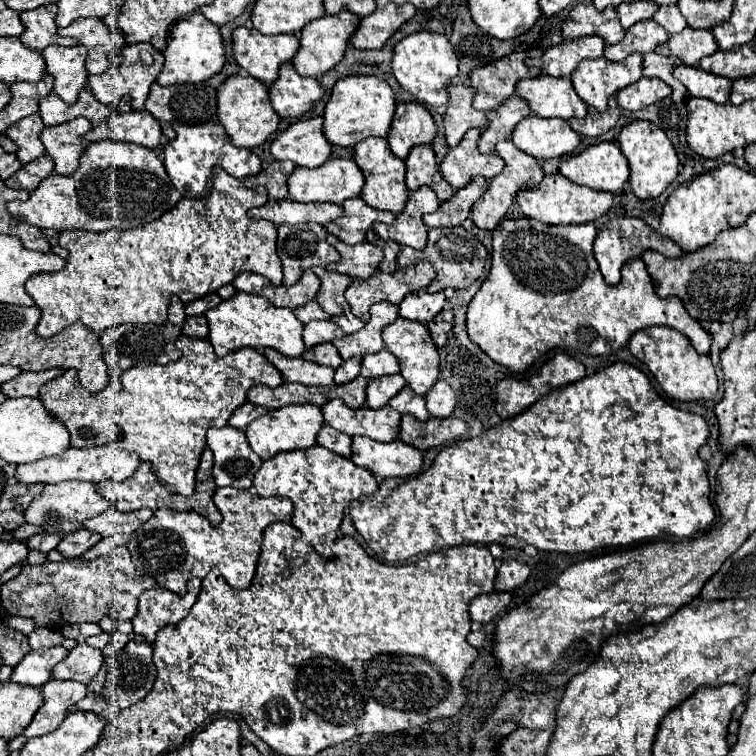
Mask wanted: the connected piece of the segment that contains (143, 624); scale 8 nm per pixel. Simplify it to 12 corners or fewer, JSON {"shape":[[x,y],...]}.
{"shape":[[201,579],[187,595],[157,587],[143,591],[133,631],[149,643],[157,633],[187,617]]}

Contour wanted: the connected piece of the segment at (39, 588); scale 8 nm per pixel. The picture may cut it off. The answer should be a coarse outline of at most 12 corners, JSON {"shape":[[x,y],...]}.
{"shape":[[111,557],[25,565],[1,585],[37,627],[99,623]]}

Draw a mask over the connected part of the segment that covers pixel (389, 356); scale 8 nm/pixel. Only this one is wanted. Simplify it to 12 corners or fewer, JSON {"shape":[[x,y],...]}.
{"shape":[[387,349],[363,357],[361,377],[395,375],[399,361]]}

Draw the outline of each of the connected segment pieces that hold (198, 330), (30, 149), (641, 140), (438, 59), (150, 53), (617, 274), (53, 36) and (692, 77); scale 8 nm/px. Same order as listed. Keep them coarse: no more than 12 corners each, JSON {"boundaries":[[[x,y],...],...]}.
{"boundaries":[[[205,315],[187,317],[183,335],[207,337],[209,325]],[[39,113],[23,117],[7,129],[25,165],[45,153]],[[631,121],[619,141],[639,199],[677,179],[673,143],[649,121]],[[441,33],[395,45],[393,75],[421,103],[447,105],[459,57]],[[149,43],[129,45],[103,75],[89,75],[93,95],[105,105],[131,97],[145,105],[163,67]],[[611,219],[595,239],[607,285],[647,249],[681,257],[683,249],[645,221]],[[57,5],[19,15],[23,45],[43,51],[49,45],[77,45],[57,33]],[[677,65],[673,75],[693,97],[727,103],[733,81]]]}

